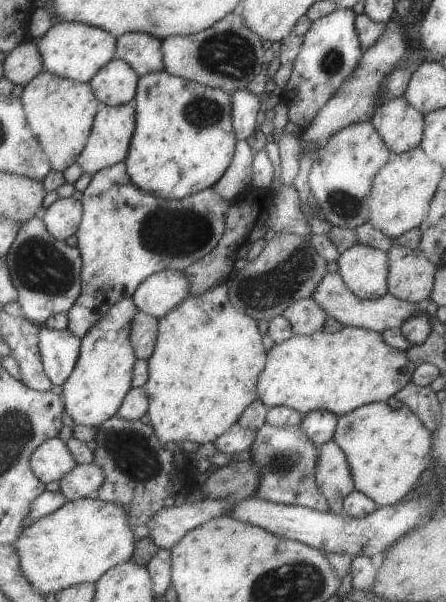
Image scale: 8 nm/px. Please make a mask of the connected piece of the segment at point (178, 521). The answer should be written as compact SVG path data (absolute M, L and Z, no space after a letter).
M208 498L200 502L183 503L179 506L171 508L160 508L149 520L145 523L148 527L148 537L157 548L169 550L187 531L193 527L208 521L209 519L227 515L232 504L211 500Z

